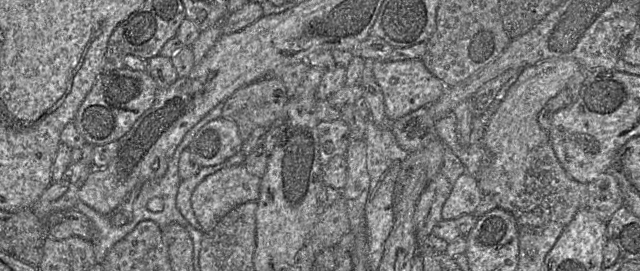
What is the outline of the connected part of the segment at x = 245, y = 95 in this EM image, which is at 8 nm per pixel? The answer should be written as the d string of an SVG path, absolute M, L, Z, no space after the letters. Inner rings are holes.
M268 76L237 89L224 101L222 116L236 122L240 137L246 141L257 127L271 127L278 123L287 102L284 83L277 77Z

